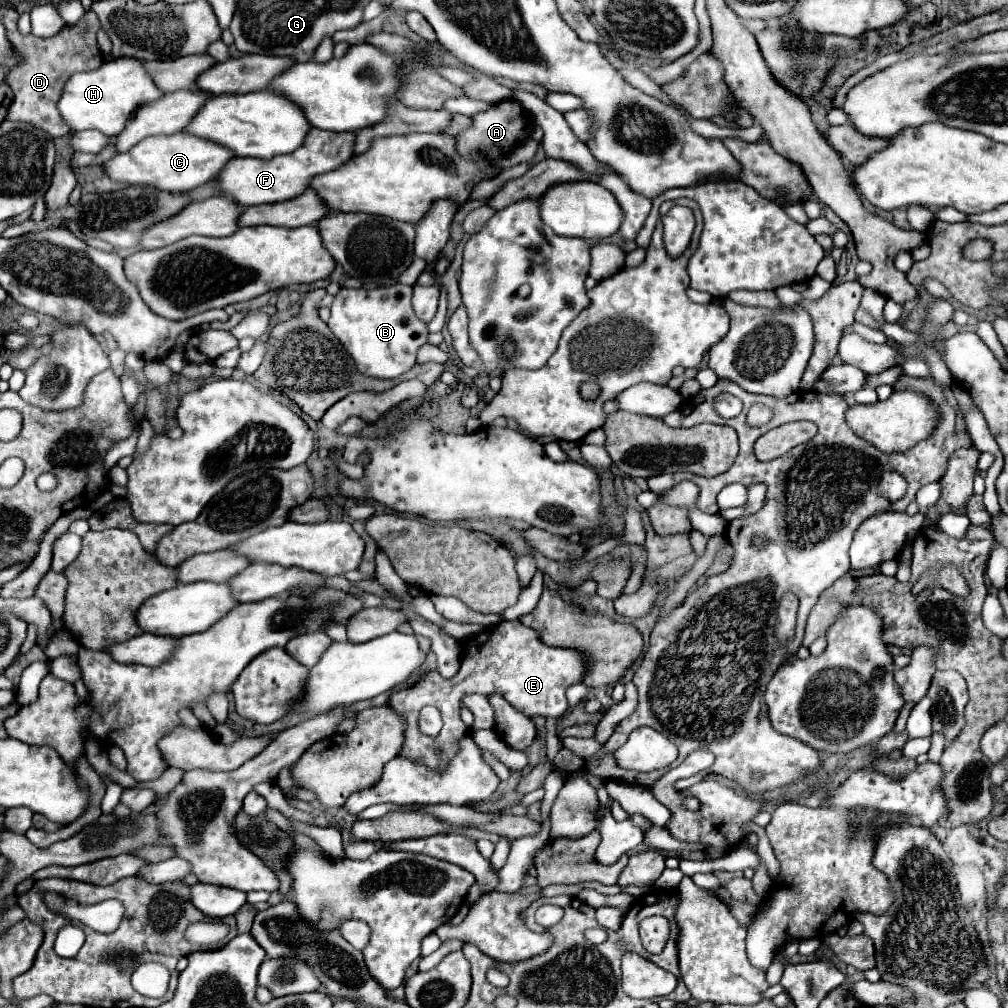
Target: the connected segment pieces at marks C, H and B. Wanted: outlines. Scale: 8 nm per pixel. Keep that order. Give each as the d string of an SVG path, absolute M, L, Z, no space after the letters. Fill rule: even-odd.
M182 130L170 136L150 136L138 142L128 152L108 160L104 164L104 170L116 182L136 186L156 186L168 192L188 192L218 176L218 172L222 172L222 168L226 166L226 160L232 160L234 156L236 154L232 150Z
M116 58L112 62L104 62L98 70L74 74L66 86L64 94L58 100L58 110L72 132L96 128L106 136L118 136L126 126L126 120L134 116L134 112L142 104L150 104L164 96L164 92L154 84L152 76L146 72L146 62L140 58Z
M392 284L386 288L364 290L364 288L342 288L330 306L332 314L328 320L328 328L342 342L346 352L350 352L358 372L370 378L398 378L408 372L416 364L416 352L428 340L428 330L422 320L416 318L412 310L412 288L404 284Z

